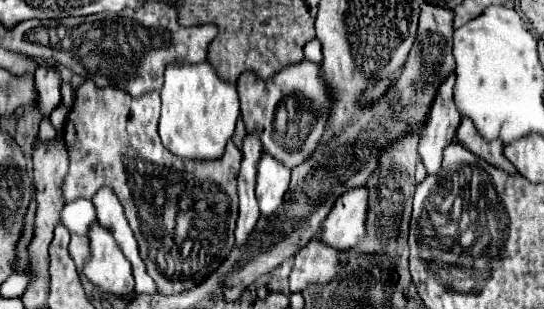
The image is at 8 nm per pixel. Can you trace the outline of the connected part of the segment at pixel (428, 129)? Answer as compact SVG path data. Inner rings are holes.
M447 75L441 89L437 89L437 99L433 99L429 113L421 123L419 155L427 167L427 173L439 171L443 147L453 141L461 123L461 113L453 103L453 83L455 75Z

